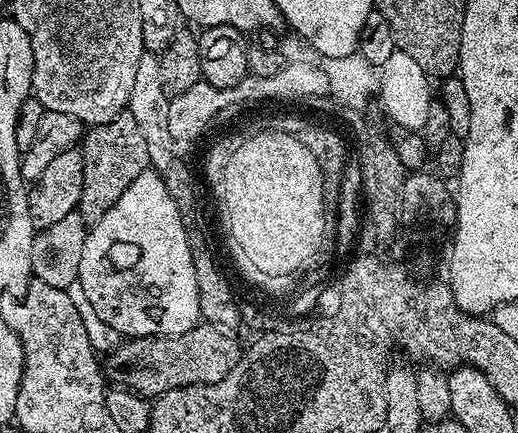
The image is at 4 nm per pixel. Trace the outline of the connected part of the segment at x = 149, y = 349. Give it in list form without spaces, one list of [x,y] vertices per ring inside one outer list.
[[[198,324],[187,332],[156,338],[129,338],[121,347],[108,355],[107,374],[114,383],[140,394],[146,400],[158,398],[163,392],[171,392],[184,386],[216,384],[235,368],[243,356],[240,346],[228,329],[210,324]]]

